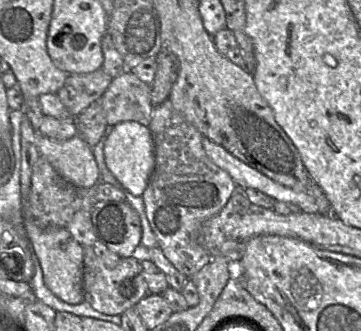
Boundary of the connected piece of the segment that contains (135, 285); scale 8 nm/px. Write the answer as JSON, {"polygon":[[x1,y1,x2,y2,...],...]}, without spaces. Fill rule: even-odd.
{"polygon":[[83,246,83,293,84,300,95,310,106,315,121,315,135,307,149,291,139,260,132,256,120,258,116,267,108,268,94,253,93,246]]}

